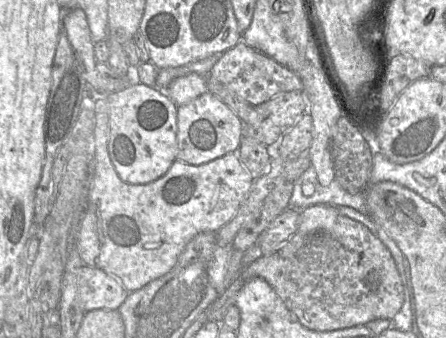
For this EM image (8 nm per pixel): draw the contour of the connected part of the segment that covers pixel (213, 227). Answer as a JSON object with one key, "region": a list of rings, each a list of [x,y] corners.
{"region":[[[98,98],[95,101],[94,112],[92,179],[86,213],[78,233],[77,250],[85,265],[101,269],[113,276],[130,293],[170,272],[185,246],[197,234],[217,232],[230,222],[247,197],[254,179],[240,161],[238,154],[228,153],[197,166],[176,159],[167,173],[154,182],[125,183],[118,176],[109,156],[109,104],[106,98]]]}

